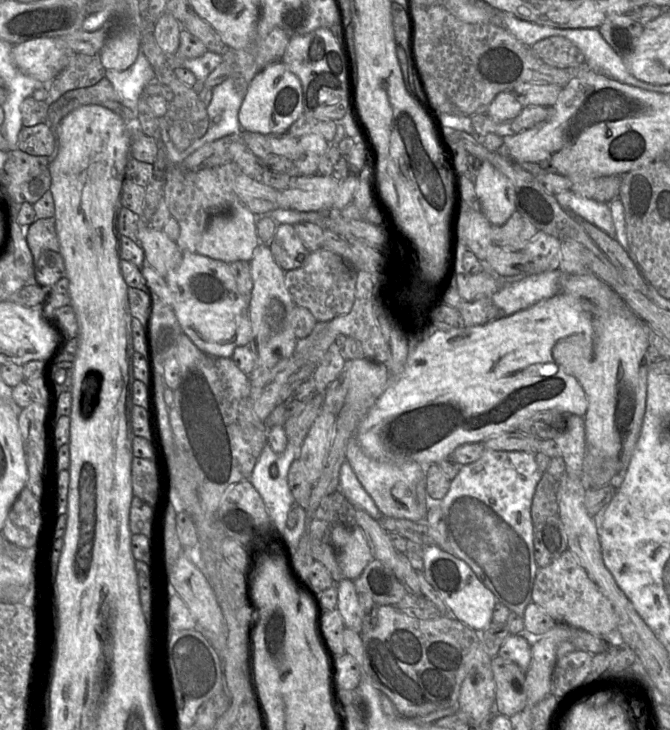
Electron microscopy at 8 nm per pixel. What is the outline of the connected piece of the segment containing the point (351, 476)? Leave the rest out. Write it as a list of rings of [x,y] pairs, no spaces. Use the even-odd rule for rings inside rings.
[[[348,461],[341,465],[339,479],[339,490],[355,507],[362,508],[377,521],[383,517]]]

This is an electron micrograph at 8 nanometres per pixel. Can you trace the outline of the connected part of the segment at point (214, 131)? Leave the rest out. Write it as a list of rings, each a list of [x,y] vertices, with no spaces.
[[[231,77],[212,89],[212,99],[206,107],[209,128],[206,134],[185,150],[177,149],[167,132],[165,119],[160,118],[160,136],[167,152],[167,167],[179,165],[200,147],[230,135],[243,133],[238,119],[243,93]]]

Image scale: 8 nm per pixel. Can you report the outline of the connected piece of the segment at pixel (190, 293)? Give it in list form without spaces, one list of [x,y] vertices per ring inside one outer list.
[[[183,251],[180,264],[163,277],[174,295],[172,308],[182,333],[200,350],[212,356],[231,357],[236,347],[249,345],[252,338],[250,295],[240,292],[228,263]]]

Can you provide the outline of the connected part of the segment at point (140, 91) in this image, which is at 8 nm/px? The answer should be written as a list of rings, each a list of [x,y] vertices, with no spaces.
[[[141,51],[130,68],[124,71],[107,69],[105,78],[119,96],[119,103],[135,112],[135,118],[137,118],[137,104],[144,95],[145,86],[157,79],[154,69]]]

